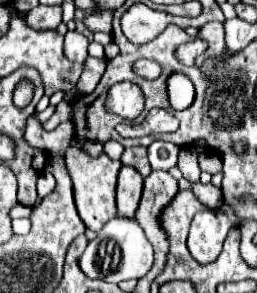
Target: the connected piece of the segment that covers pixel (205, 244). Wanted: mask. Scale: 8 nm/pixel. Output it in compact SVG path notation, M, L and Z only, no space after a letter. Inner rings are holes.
M220 205L214 211L202 211L194 217L188 233L188 251L200 263L212 263L222 251L222 243L230 227L238 221L230 207Z

